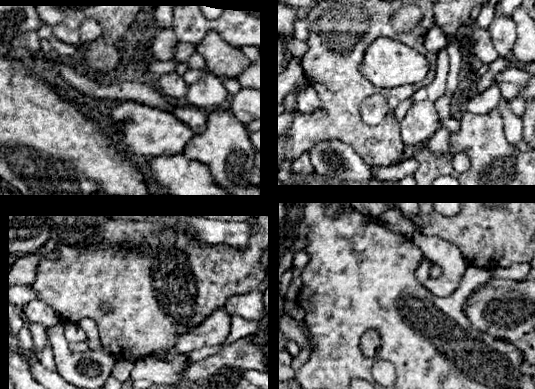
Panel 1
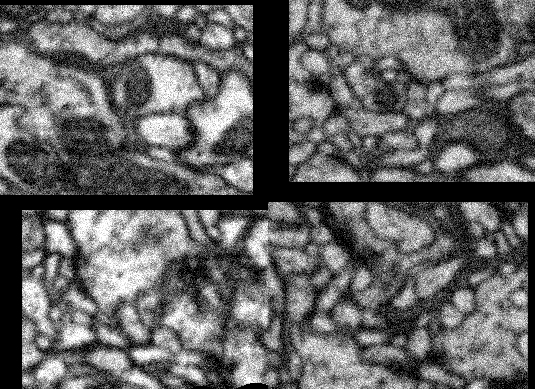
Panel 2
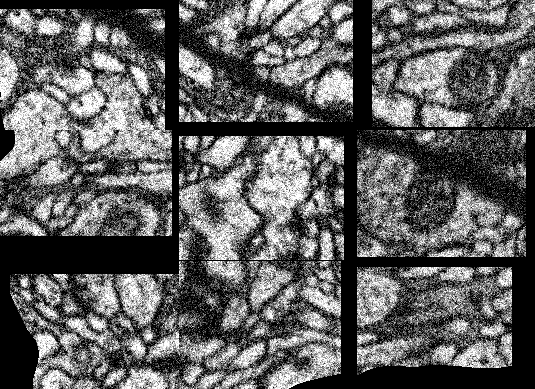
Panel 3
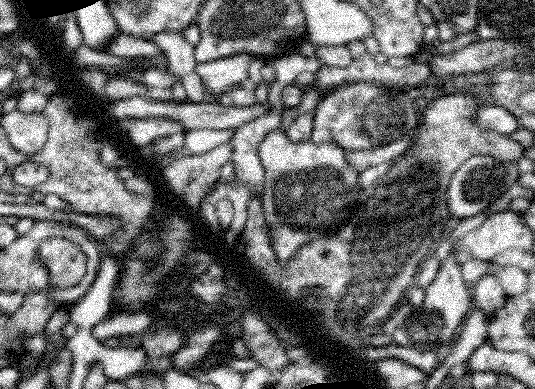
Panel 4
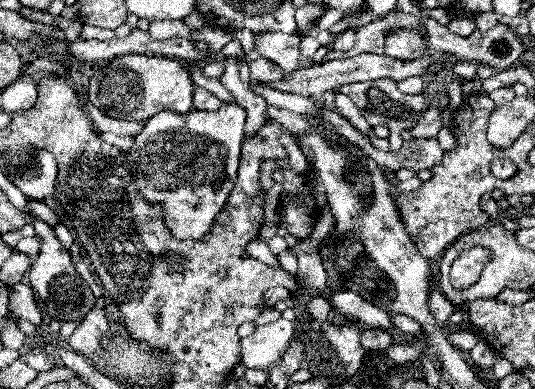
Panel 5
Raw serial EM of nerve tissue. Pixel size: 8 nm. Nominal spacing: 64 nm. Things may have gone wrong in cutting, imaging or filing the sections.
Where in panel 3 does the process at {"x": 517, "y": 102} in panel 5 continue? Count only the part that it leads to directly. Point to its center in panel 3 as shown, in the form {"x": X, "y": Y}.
{"x": 83, "y": 108}

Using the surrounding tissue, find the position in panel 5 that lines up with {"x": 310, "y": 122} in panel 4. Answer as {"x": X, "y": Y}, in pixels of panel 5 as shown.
{"x": 193, "y": 90}

